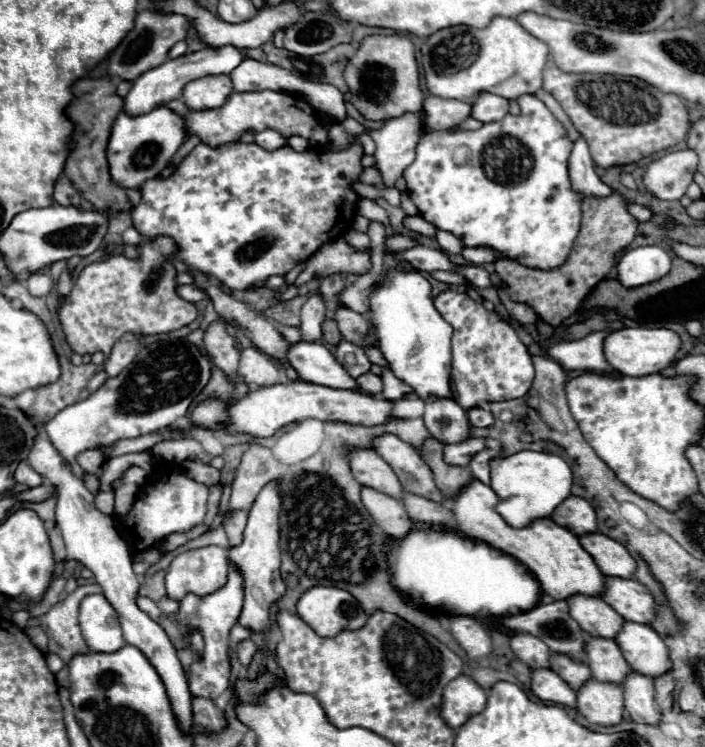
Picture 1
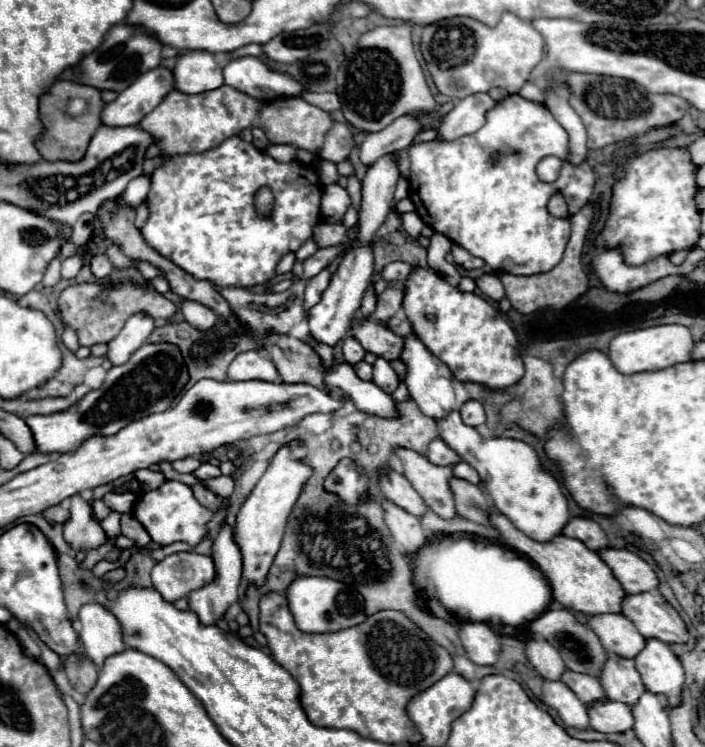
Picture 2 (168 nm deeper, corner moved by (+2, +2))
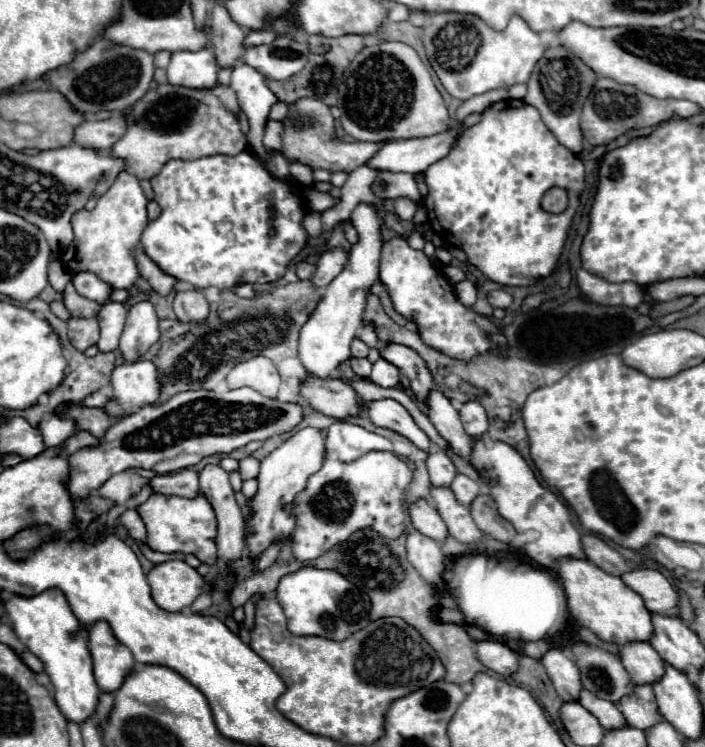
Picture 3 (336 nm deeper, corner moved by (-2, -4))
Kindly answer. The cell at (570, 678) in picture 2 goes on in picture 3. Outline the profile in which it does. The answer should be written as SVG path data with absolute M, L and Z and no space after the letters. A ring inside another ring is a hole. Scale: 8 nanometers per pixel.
M582 691L578 703L580 703L582 707L586 707L586 709L600 721L600 725L602 725L606 731L626 727L626 719L624 719L624 715L620 713L620 709L618 709L616 703L608 703L608 701L604 701L604 699L596 699L596 695L592 695L590 691Z

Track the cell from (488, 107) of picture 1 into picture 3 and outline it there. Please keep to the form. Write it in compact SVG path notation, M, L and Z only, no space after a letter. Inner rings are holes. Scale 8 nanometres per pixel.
M454 125L450 131L424 137L424 139L398 139L386 141L382 147L366 161L370 169L392 171L392 173L422 173L428 165L446 157L454 145L454 139L460 131L460 125Z

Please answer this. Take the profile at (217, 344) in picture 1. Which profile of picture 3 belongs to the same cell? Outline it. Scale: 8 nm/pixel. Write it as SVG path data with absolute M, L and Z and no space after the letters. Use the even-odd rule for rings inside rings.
M200 289L176 291L174 313L180 321L204 323L204 315L208 315L208 301Z

